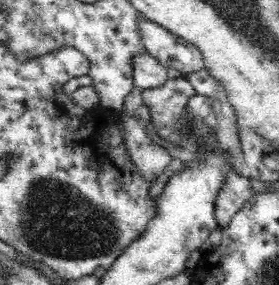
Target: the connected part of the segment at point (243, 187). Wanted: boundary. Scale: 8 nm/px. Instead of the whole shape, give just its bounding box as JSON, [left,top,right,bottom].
[213,168,252,228]

